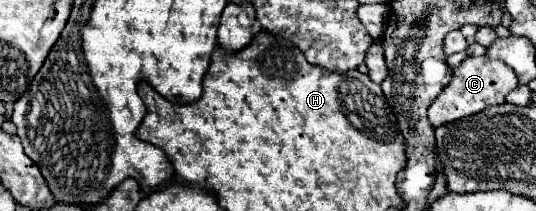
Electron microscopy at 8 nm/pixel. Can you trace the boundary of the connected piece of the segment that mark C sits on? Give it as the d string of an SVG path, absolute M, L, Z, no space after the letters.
M487 55L483 57L467 57L459 67L453 69L453 77L449 85L437 95L437 99L427 109L427 117L433 127L443 123L451 123L473 113L479 113L491 105L503 105L505 97L519 85L515 71L501 61L491 61Z

